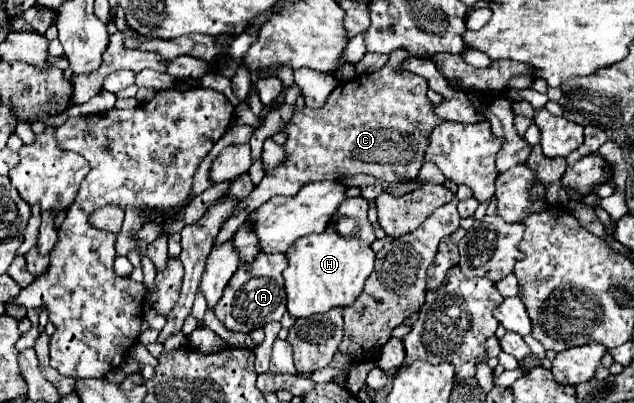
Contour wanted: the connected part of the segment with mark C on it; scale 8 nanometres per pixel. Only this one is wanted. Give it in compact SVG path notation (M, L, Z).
M396 48L380 70L360 78L360 82L340 82L324 106L296 108L290 122L282 128L288 134L283 145L288 156L286 164L268 172L252 194L236 204L232 216L236 218L240 212L250 214L276 194L292 196L314 180L354 174L372 174L386 182L416 178L428 136L442 120L432 112L432 102L426 98L426 78L400 68L408 58L404 48Z

